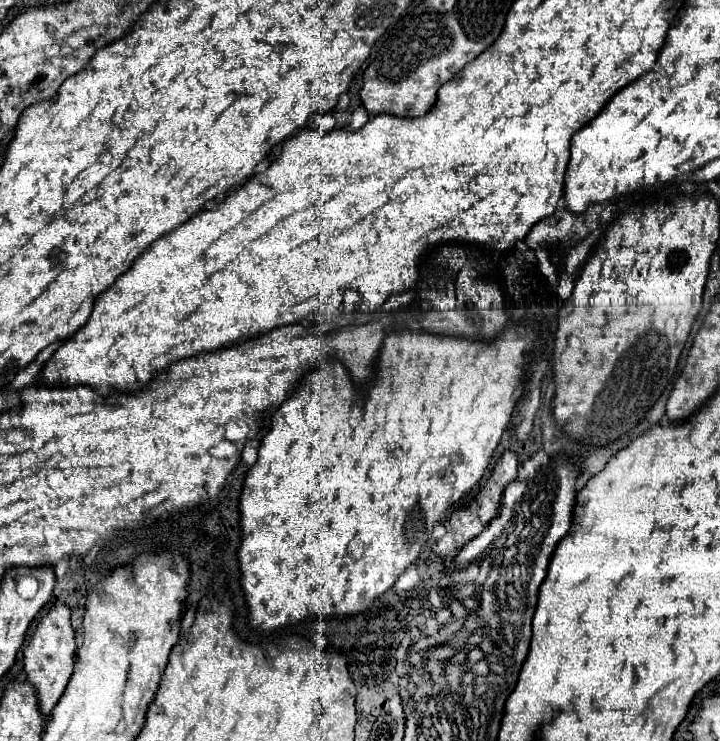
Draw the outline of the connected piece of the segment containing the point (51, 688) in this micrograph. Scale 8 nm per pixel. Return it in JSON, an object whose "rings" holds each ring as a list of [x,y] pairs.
{"rings":[[[56,605],[48,615],[42,617],[38,623],[30,645],[24,651],[24,671],[26,671],[26,681],[36,689],[38,695],[38,707],[42,717],[50,717],[50,711],[62,697],[62,691],[66,689],[66,683],[72,675],[72,665],[74,665],[74,631],[70,625],[70,609],[64,605]]]}

